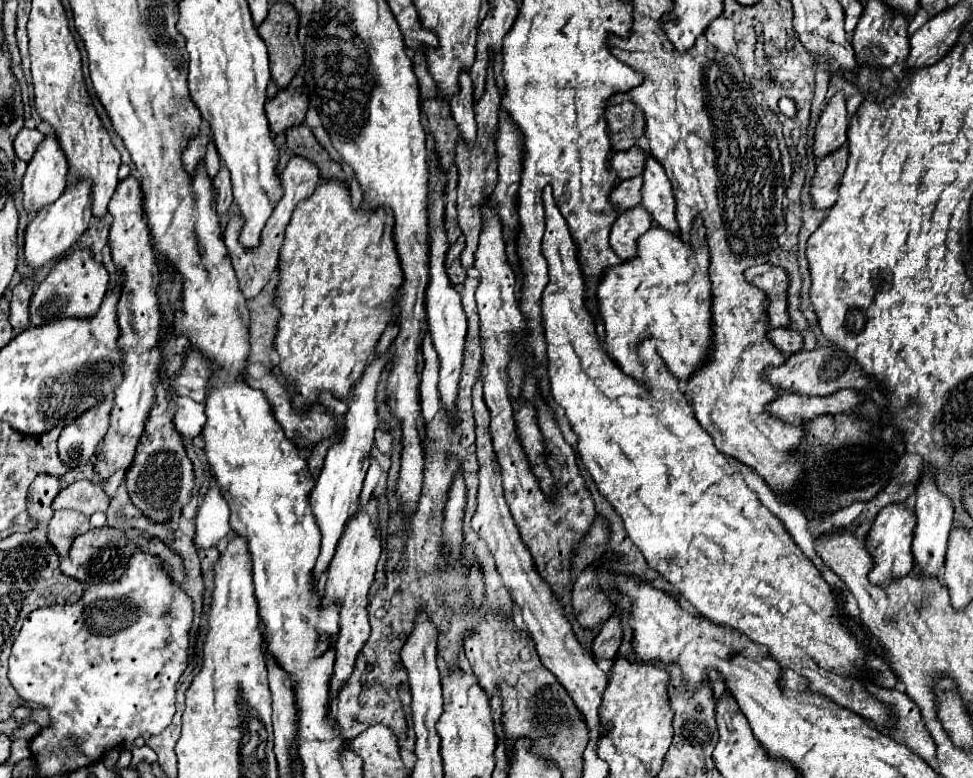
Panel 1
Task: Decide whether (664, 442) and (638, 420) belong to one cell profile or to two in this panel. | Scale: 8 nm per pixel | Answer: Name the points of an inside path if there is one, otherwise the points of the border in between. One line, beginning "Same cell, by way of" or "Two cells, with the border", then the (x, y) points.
Same cell, by way of (652, 434)

